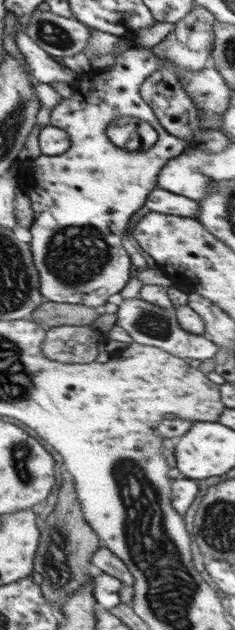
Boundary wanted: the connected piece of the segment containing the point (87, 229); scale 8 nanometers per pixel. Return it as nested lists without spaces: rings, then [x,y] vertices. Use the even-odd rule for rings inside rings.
[[[135,49],[126,50],[117,55],[115,64],[106,71],[95,71],[95,73],[90,73],[88,77],[78,76],[78,83],[76,85],[81,86],[81,91],[73,92],[70,98],[58,98],[58,105],[52,109],[52,115],[50,117],[50,123],[57,128],[63,129],[69,135],[69,141],[71,142],[70,148],[60,155],[48,156],[40,155],[32,162],[32,167],[28,175],[32,175],[32,182],[34,185],[32,188],[26,189],[27,196],[30,198],[31,207],[33,210],[33,224],[28,229],[31,233],[31,252],[33,255],[34,265],[38,270],[39,274],[39,291],[41,295],[47,297],[50,301],[56,303],[71,303],[71,304],[82,304],[90,308],[103,309],[105,303],[112,297],[114,294],[119,294],[122,289],[126,286],[130,280],[130,264],[131,257],[127,252],[127,249],[122,245],[122,233],[127,231],[128,222],[130,222],[131,217],[145,205],[147,201],[148,194],[154,189],[157,188],[157,176],[160,174],[160,171],[166,166],[166,162],[170,159],[178,157],[186,149],[186,143],[183,140],[178,139],[176,135],[168,133],[156,117],[153,108],[150,107],[150,104],[144,102],[144,99],[140,97],[140,85],[142,85],[145,79],[152,75],[156,70],[162,70],[162,68],[168,68],[168,66],[174,66],[174,63],[166,61],[166,59],[160,59],[156,57],[150,49]],[[121,117],[132,117],[138,120],[147,120],[149,124],[157,131],[157,141],[156,144],[152,144],[147,151],[126,151],[117,147],[110,139],[108,138],[108,133],[106,133],[106,126],[110,126],[112,120]]]

